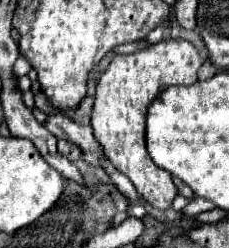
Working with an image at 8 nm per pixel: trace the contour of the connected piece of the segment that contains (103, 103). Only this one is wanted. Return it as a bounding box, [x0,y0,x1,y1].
[91,39,201,209]

